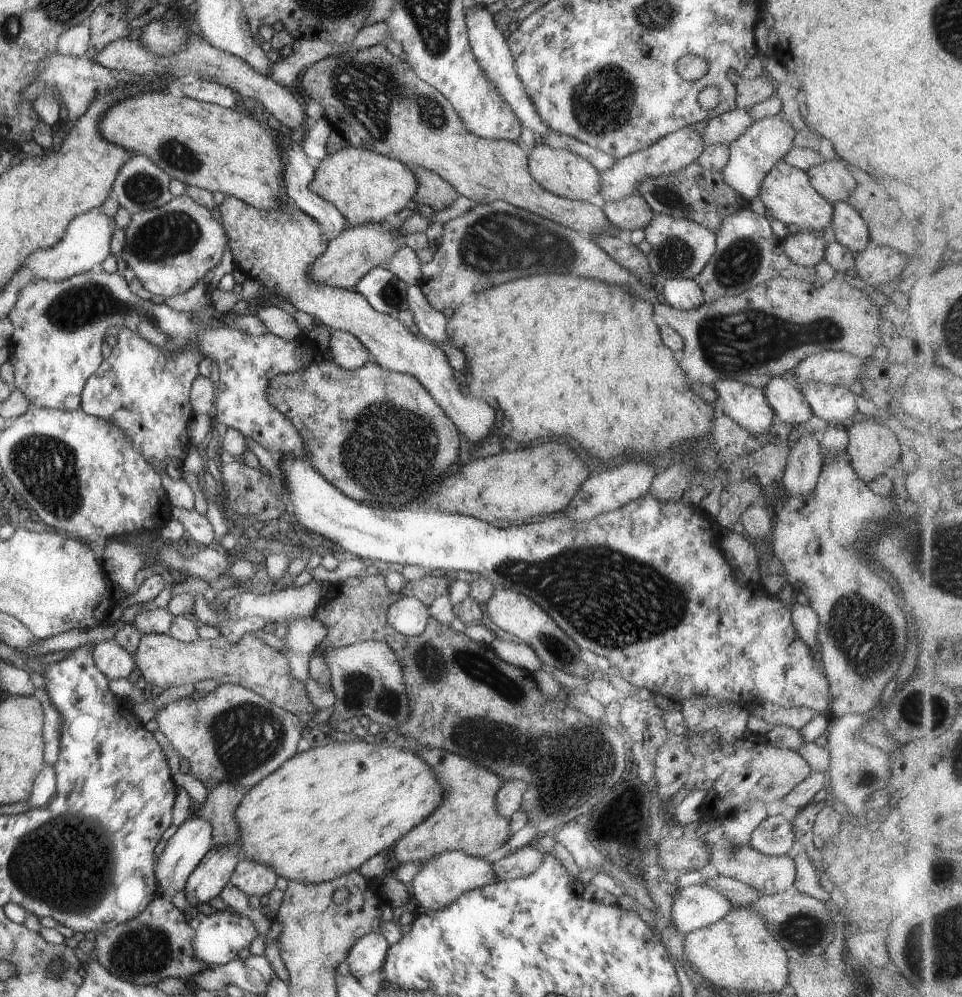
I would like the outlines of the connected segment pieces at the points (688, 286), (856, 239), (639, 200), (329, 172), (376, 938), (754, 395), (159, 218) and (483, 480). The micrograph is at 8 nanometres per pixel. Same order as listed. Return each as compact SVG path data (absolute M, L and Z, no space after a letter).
M668 279L660 282L666 303L679 311L689 311L707 302L696 279Z
M847 201L837 202L833 206L831 224L837 241L852 252L861 253L871 242L868 225Z
M640 194L619 201L604 202L600 206L613 228L624 236L638 228L645 229L655 217L649 204Z
M350 144L337 150L334 154L326 155L316 169L315 177L308 183L309 189L321 196L326 202L332 203L346 219L346 228L360 225L374 225L392 219L405 209L406 204L413 200L419 182L410 166L403 162L388 158L380 153L365 148L354 148Z
M376 932L365 934L348 951L344 960L346 968L354 979L360 981L366 974L382 968L389 948L390 944L384 935Z
M719 378L710 391L723 402L721 411L753 435L767 433L776 419L766 395L758 387Z
M187 194L172 197L170 202L161 207L134 213L131 219L129 226L124 229L126 242L121 257L136 273L144 288L153 295L174 296L190 290L204 278L206 272L220 264L222 254L226 250L228 238L222 223L214 219L211 211L205 206L194 202Z
M546 442L516 452L478 458L462 466L456 474L444 478L438 492L422 506L474 517L491 525L500 520L516 522L532 516L550 516L564 510L586 478L588 468L572 448L560 442Z

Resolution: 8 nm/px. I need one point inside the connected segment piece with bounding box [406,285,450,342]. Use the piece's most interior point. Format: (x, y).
(432, 324)

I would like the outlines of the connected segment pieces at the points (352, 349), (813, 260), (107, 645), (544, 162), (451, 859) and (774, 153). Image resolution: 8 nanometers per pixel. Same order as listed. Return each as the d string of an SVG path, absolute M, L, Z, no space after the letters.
M332 331L330 350L332 360L343 369L356 370L370 358L369 350L351 332Z
M824 230L789 233L783 240L786 256L803 267L815 267L825 258L827 244L824 239Z
M115 640L94 645L93 659L96 666L110 679L129 678L135 660Z
M538 144L529 154L529 171L531 177L548 192L573 200L596 201L601 189L600 171L585 158L568 151L558 150Z
M444 851L433 859L420 861L424 867L409 885L412 896L427 910L441 911L450 906L466 891L497 883L499 878L495 875L493 864L484 860L484 857L473 857L464 851Z
M776 115L754 121L742 136L730 144L729 163L723 168L722 174L726 184L729 184L748 202L759 196L761 182L777 163L784 160L788 151L793 147L796 136L794 127Z

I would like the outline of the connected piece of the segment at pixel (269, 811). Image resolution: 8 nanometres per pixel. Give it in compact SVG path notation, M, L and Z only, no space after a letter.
M364 738L360 742L351 741L350 744L332 741L326 746L313 747L308 751L296 753L288 760L285 760L282 766L278 767L278 770L271 772L250 790L247 790L235 812L241 840L242 858L269 866L273 868L278 877L282 876L282 878L288 881L301 882L305 885L308 883L323 883L324 881L331 881L336 877L345 877L349 872L359 869L364 862L375 854L382 853L386 849L391 850L393 844L399 838L402 838L402 835L410 832L427 815L432 814L434 809L442 802L443 788L434 776L431 766L427 765L424 759L419 757L414 751L406 748L398 750L392 744L385 744L380 739L374 754L366 752L366 744L372 744L370 738L368 740Z

